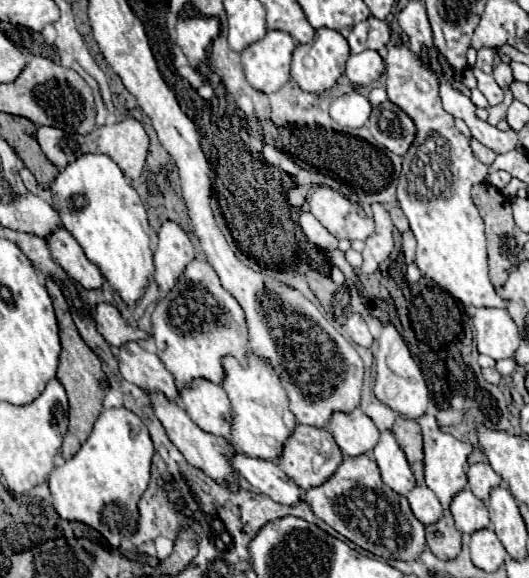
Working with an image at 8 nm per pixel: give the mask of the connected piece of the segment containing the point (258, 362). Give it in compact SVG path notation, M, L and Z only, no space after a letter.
M253 352L247 354L247 366L239 364L233 356L223 356L223 388L231 402L233 422L231 422L231 446L237 452L247 452L247 456L263 456L265 460L277 460L287 436L295 428L295 416L289 410L289 398L281 386L279 376L267 358Z

